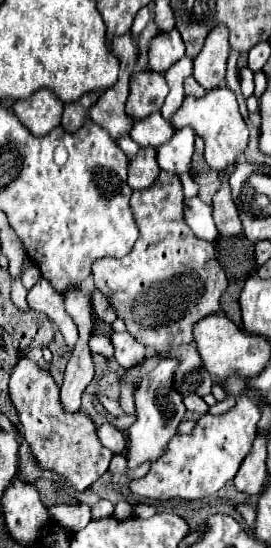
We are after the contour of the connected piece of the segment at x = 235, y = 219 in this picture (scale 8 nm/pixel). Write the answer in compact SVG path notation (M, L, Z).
M227 176L219 188L219 192L213 198L213 220L217 224L217 230L221 236L241 236L243 228L241 228L241 220L237 214L237 208L231 200L225 200L225 196L231 196L229 192L229 184L227 184Z

